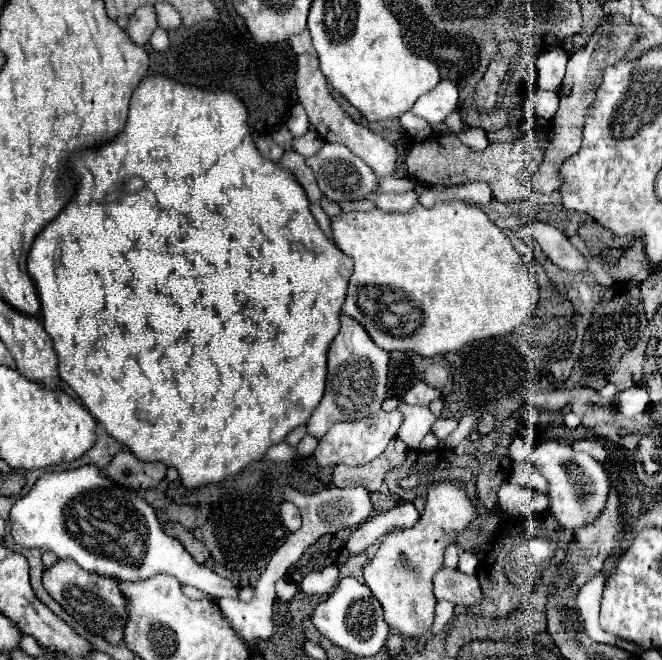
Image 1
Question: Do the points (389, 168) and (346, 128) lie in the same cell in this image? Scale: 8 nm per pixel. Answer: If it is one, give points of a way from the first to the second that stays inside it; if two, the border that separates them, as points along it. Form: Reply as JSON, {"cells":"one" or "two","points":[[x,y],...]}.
{"cells":"one","points":[[367,144]]}

